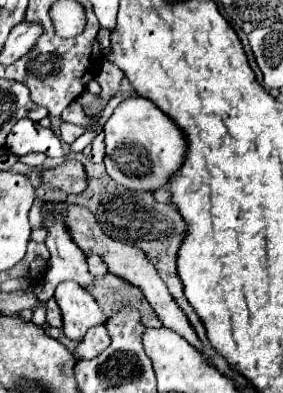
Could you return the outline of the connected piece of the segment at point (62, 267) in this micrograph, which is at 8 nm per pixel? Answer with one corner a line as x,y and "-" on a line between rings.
44,221
42,225
48,229
46,247
50,251
50,269
34,289
36,297
46,303
48,299
52,299
54,289
60,281
76,281
82,287
90,287
94,283
94,277
88,273
86,255
76,245
72,245
64,223

